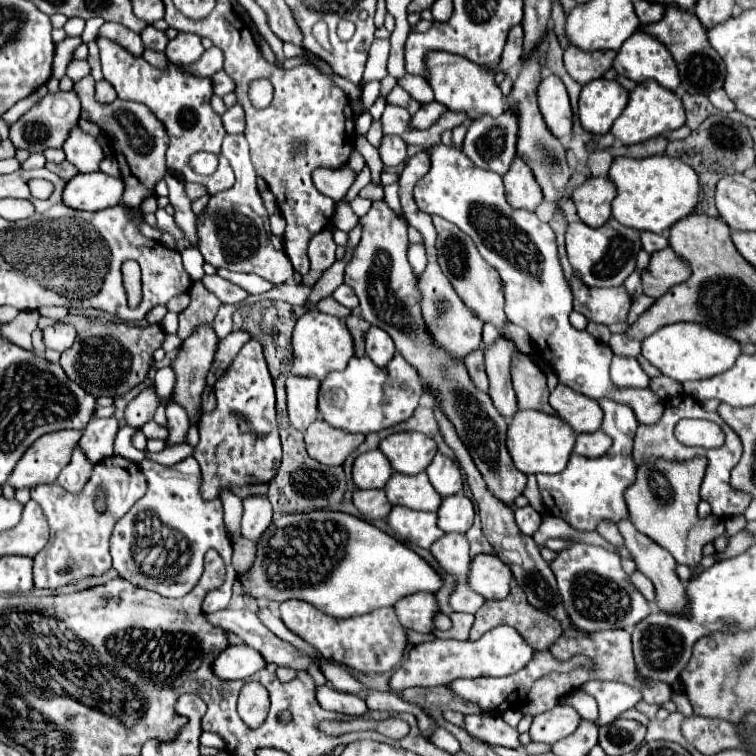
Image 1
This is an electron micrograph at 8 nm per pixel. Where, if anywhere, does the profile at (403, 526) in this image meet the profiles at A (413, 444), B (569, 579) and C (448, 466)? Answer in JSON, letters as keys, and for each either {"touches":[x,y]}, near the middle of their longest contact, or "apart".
{"A":"apart","B":"apart","C":"apart"}

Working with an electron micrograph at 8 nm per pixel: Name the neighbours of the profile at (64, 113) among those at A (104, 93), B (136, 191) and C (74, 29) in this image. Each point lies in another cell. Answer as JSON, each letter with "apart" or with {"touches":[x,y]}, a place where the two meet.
{"A":"apart","B":{"touches":[78,98]},"C":"apart"}

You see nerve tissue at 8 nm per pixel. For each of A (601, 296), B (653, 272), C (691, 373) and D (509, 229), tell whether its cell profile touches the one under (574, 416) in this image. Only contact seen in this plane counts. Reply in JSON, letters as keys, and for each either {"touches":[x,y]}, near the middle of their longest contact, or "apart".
{"A":"apart","B":"apart","C":"apart","D":{"touches":[577,392]}}

